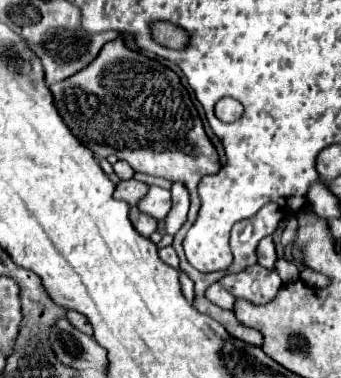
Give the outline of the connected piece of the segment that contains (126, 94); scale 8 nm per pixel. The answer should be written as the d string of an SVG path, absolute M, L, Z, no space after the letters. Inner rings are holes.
M118 35L114 41L106 43L100 55L92 61L92 65L84 67L80 73L50 85L54 105L72 131L72 135L86 145L98 159L114 155L118 159L124 159L130 163L134 171L166 177L170 181L182 181L188 185L190 191L190 213L188 221L182 225L182 229L174 235L172 247L176 249L180 257L180 269L190 275L194 281L194 301L192 305L200 311L216 319L224 325L224 329L244 341L252 343L256 347L262 347L262 335L254 329L242 327L236 317L232 317L232 311L224 311L216 305L202 305L202 295L206 293L208 285L216 283L220 277L228 273L240 273L242 269L256 263L256 247L260 239L272 235L278 229L278 223L282 221L283 211L276 203L268 203L250 219L242 220L232 229L232 253L234 263L228 271L218 273L200 273L188 265L182 249L182 241L188 233L188 229L194 223L194 217L200 207L198 199L198 183L204 175L216 173L220 169L218 153L214 145L208 141L208 135L202 127L202 121L198 117L198 111L194 103L188 97L188 91L180 85L178 77L170 77L170 69L160 65L158 61L152 61L148 57L140 57L140 53L130 51L124 45L124 37ZM154 95L154 97L152 97Z

